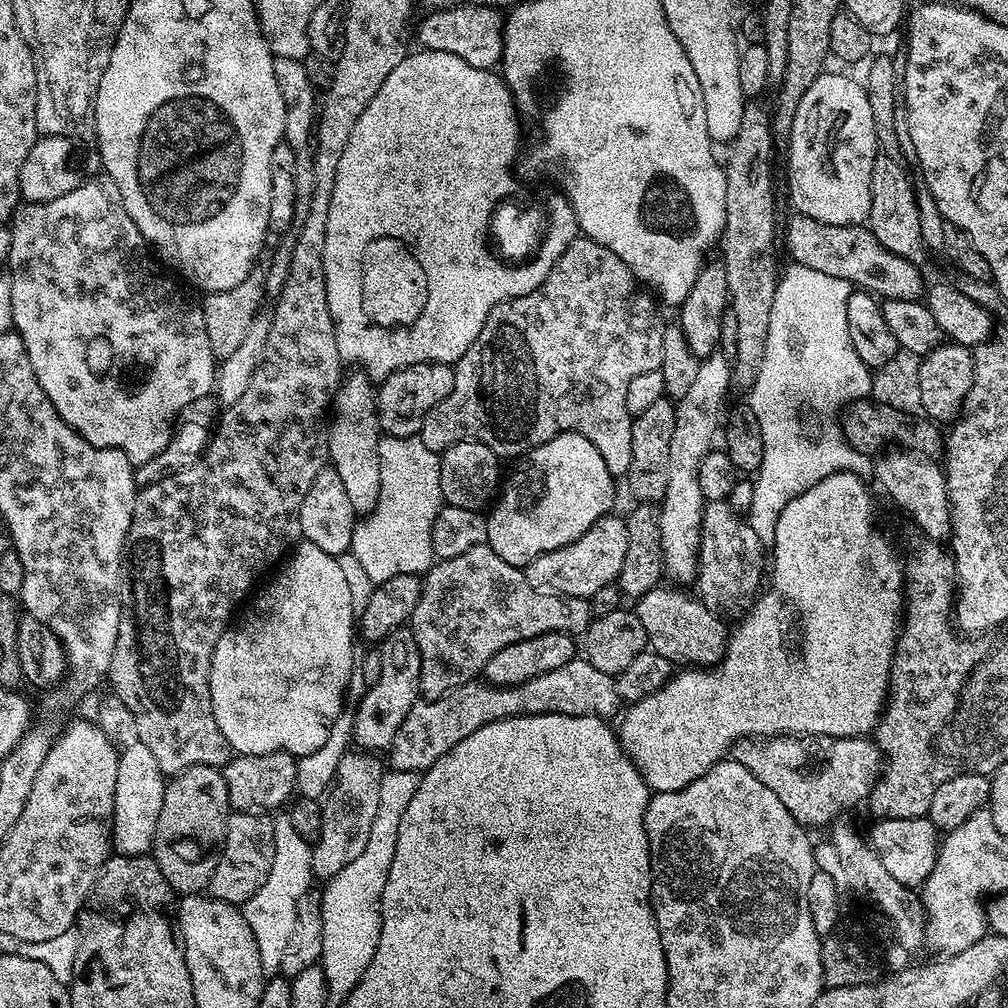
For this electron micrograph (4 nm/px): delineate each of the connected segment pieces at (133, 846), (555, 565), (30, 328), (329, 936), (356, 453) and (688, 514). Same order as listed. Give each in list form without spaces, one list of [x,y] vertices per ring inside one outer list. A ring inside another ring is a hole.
[[[140,741],[131,743],[119,751],[118,774],[115,776],[115,806],[112,811],[112,828],[109,836],[111,849],[119,856],[145,855],[152,847],[154,830],[157,828],[158,810],[162,806],[166,778],[154,759],[154,754]]]
[[[623,515],[600,516],[586,534],[553,552],[542,552],[523,565],[524,577],[540,592],[554,592],[565,598],[591,598],[594,590],[613,583],[626,558],[626,519]]]
[[[80,182],[58,198],[41,204],[25,203],[15,213],[10,224],[12,245],[6,259],[6,266],[12,271],[9,279],[12,303],[11,327],[22,338],[32,372],[36,376],[36,381],[42,386],[46,398],[54,406],[56,413],[83,440],[90,442],[95,448],[116,448],[119,452],[123,452],[128,463],[133,466],[151,465],[156,456],[162,454],[162,450],[172,440],[173,421],[183,413],[184,407],[213,391],[218,361],[210,350],[210,338],[206,338],[206,318],[203,307],[197,301],[195,304],[194,301],[187,300],[182,293],[176,292],[175,282],[156,265],[157,257],[150,251],[150,245],[138,230],[134,218],[130,218],[123,204],[113,197],[112,200],[98,185]]]
[[[388,770],[383,773],[378,808],[367,836],[356,856],[327,881],[328,889],[324,896],[322,892],[321,954],[318,964],[324,970],[329,1005],[343,1005],[345,997],[352,992],[374,958],[374,950],[380,941],[380,895],[388,877],[390,862],[394,862],[402,814],[406,814],[406,806],[410,806],[410,798],[414,798],[420,778],[421,773],[410,770]]]
[[[353,371],[353,376],[345,375],[336,391],[334,412],[344,420],[336,420],[332,429],[326,432],[326,456],[331,467],[338,474],[342,486],[346,490],[346,498],[350,498],[350,506],[358,514],[375,512],[380,489],[380,459],[376,457],[376,441],[378,424],[373,417],[377,415],[377,389],[367,375],[361,371]]]
[[[717,350],[699,361],[698,376],[690,390],[678,400],[674,418],[674,435],[670,438],[670,466],[666,494],[659,505],[660,545],[662,546],[662,568],[680,586],[695,581],[700,566],[700,527],[706,503],[700,485],[700,463],[707,452],[713,451],[712,439],[716,436],[720,407],[728,396],[728,387],[734,384],[734,368]]]

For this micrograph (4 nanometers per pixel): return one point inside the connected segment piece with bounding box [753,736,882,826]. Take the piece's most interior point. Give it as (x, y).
(850, 773)

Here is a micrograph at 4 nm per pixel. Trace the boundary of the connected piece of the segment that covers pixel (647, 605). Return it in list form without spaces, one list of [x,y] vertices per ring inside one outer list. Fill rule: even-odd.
[[[657,586],[635,601],[636,617],[646,630],[648,648],[662,654],[662,658],[679,662],[684,666],[715,666],[720,663],[730,636],[724,632],[725,621],[717,613],[710,611],[703,600],[695,595],[687,596],[687,591],[675,587]]]

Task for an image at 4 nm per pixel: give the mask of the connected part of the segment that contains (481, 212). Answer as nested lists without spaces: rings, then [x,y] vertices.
[[[416,50],[413,56],[405,55],[398,62],[398,66],[390,70],[386,82],[382,82],[378,94],[374,94],[366,110],[362,110],[358,122],[354,122],[354,130],[350,130],[346,150],[342,150],[342,158],[338,158],[338,170],[332,187],[324,239],[326,302],[341,361],[353,360],[356,363],[355,367],[363,370],[369,377],[383,378],[415,364],[455,365],[456,361],[462,358],[462,354],[466,354],[474,338],[478,338],[490,310],[494,310],[498,302],[530,294],[538,286],[542,286],[554,262],[558,262],[558,258],[562,258],[562,254],[571,246],[572,241],[577,239],[578,218],[571,203],[567,199],[552,200],[548,204],[548,216],[546,212],[546,231],[539,237],[539,243],[531,259],[527,262],[505,262],[490,247],[492,214],[501,201],[511,197],[508,196],[512,192],[511,168],[516,160],[516,152],[521,151],[522,133],[522,124],[516,121],[516,108],[512,105],[513,89],[506,83],[503,75],[495,76],[496,74],[495,71],[486,68],[470,66],[462,62],[462,58],[445,52]]]

